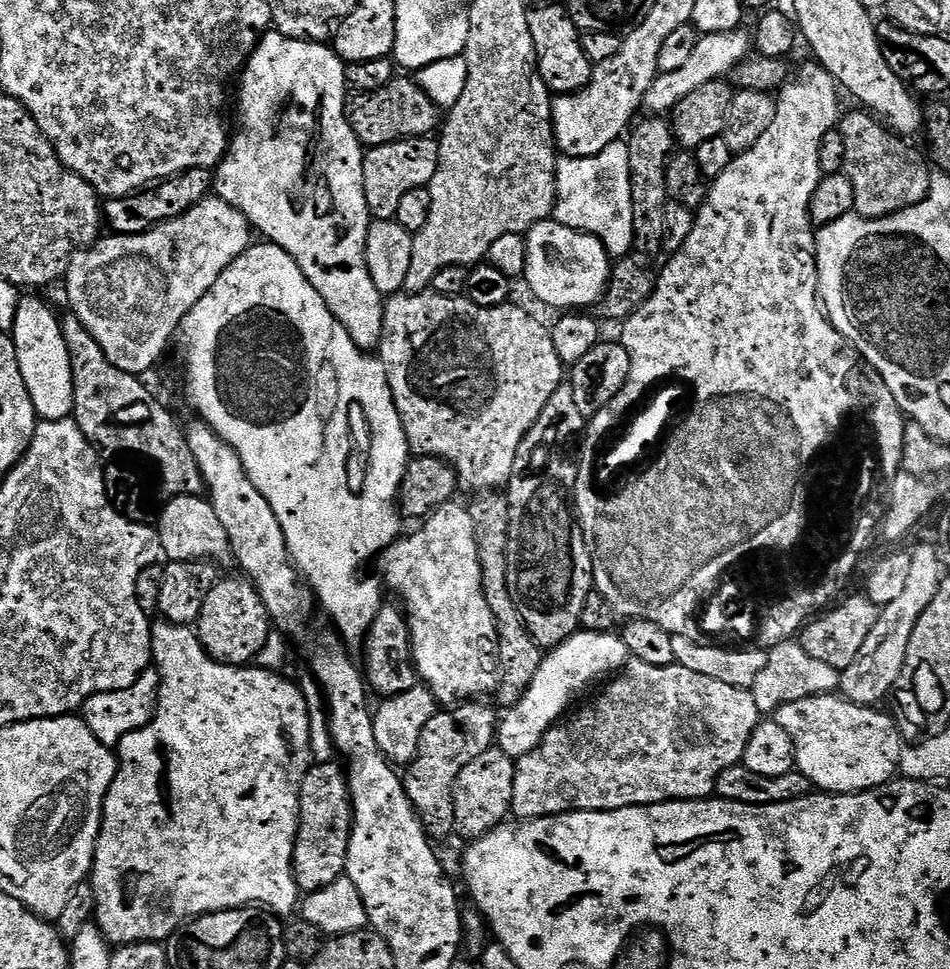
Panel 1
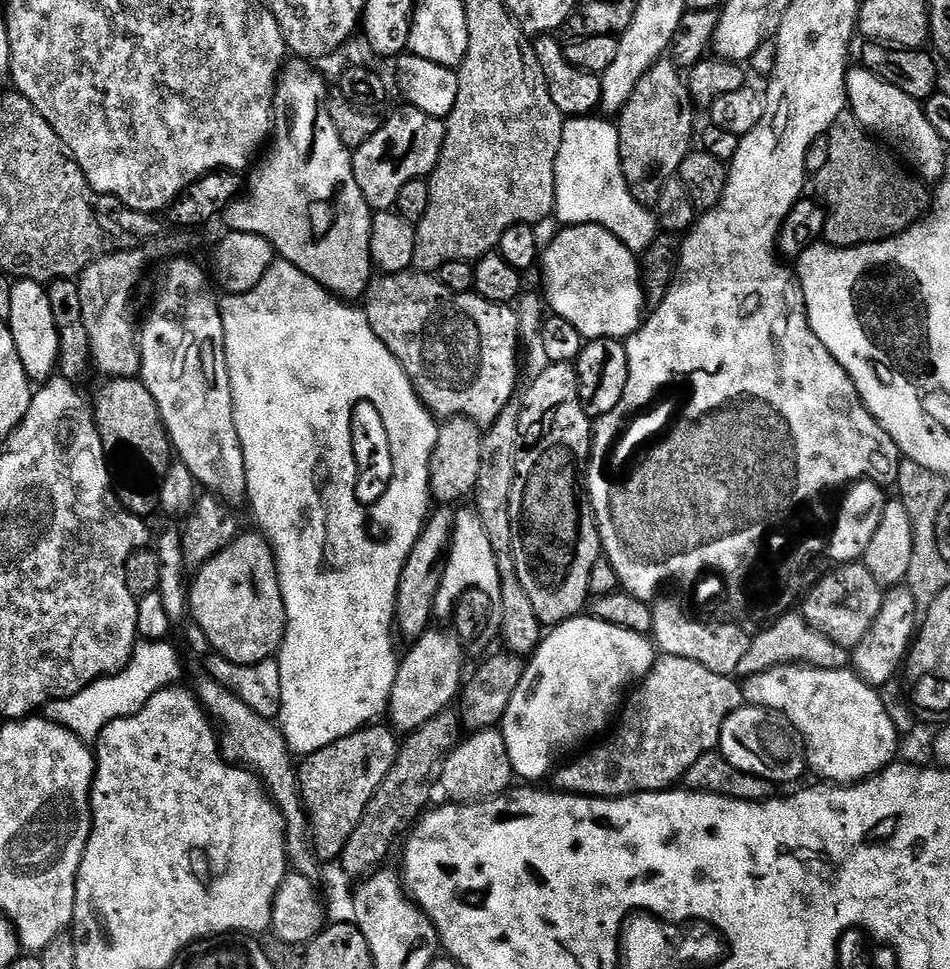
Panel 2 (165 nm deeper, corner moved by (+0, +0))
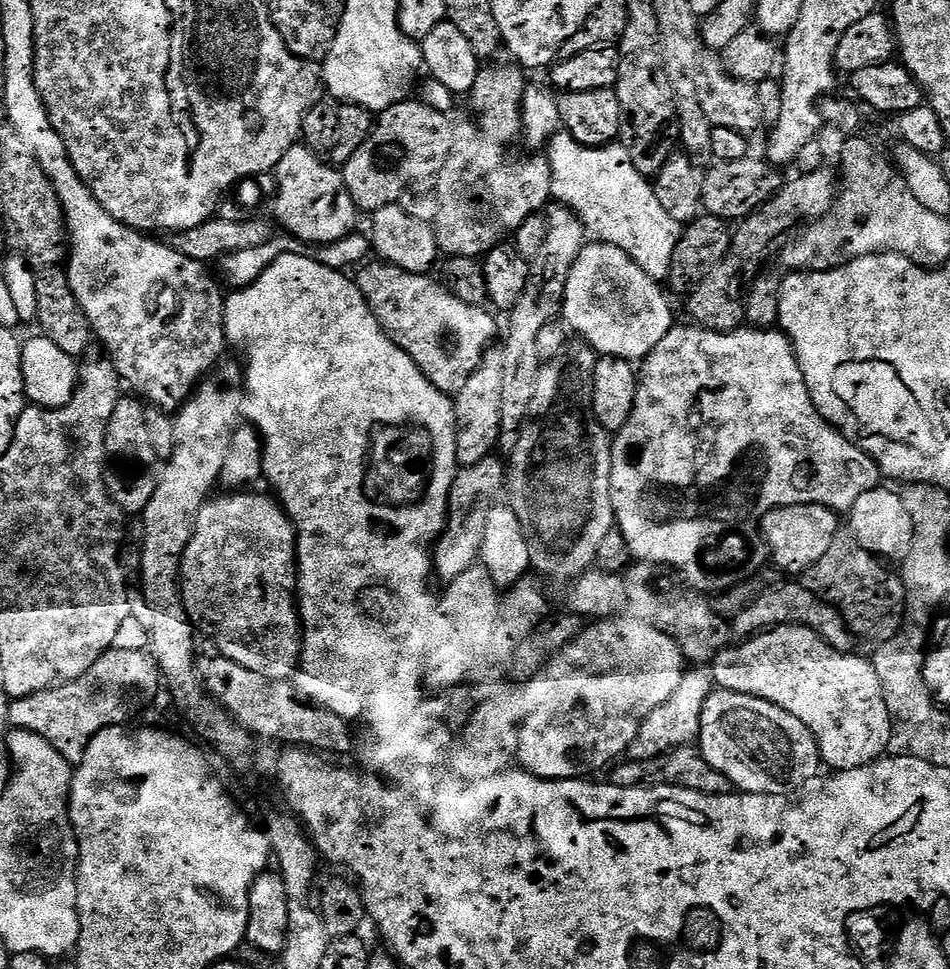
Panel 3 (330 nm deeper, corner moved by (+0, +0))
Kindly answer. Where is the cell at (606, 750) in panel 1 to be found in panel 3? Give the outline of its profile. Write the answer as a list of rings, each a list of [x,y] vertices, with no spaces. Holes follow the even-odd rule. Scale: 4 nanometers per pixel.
[[[685,671],[680,677],[676,689],[666,702],[654,709],[640,723],[636,737],[627,749],[627,755],[633,760],[652,760],[675,748],[691,745],[700,734],[700,711],[708,695],[714,690],[714,681],[707,671]]]

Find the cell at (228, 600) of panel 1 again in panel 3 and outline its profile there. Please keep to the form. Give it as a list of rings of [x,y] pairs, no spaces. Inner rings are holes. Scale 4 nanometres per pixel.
[[[241,490],[231,494],[213,495],[205,500],[196,516],[196,527],[192,530],[192,537],[186,546],[184,555],[180,557],[180,597],[184,608],[188,612],[188,618],[197,629],[200,628],[216,643],[215,651],[231,662],[246,667],[266,678],[287,681],[297,671],[300,663],[300,649],[302,647],[302,625],[298,619],[298,608],[294,603],[294,591],[296,573],[296,535],[292,527],[292,521],[284,515],[283,508],[271,495],[259,496],[256,490]]]

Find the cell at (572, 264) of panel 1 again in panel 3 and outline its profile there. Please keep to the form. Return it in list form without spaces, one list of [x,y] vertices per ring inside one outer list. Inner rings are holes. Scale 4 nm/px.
[[[599,242],[591,243],[585,243],[580,249],[564,280],[562,316],[564,314],[565,322],[577,332],[575,335],[594,353],[600,356],[616,356],[620,360],[629,362],[643,361],[644,357],[652,352],[652,348],[674,326],[672,308],[664,297],[665,289],[663,287],[660,289],[648,277],[649,269],[638,266],[618,246]]]

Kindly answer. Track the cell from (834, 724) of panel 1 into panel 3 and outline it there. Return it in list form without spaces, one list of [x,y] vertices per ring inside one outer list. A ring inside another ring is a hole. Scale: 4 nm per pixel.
[[[781,624],[766,632],[748,637],[747,640],[722,649],[710,664],[710,675],[717,689],[737,692],[754,698],[762,698],[782,710],[786,710],[816,741],[820,759],[829,769],[837,772],[854,770],[858,766],[873,764],[885,755],[892,733],[892,719],[886,710],[878,674],[872,668],[871,659],[851,656],[830,648],[819,632],[799,624]]]

